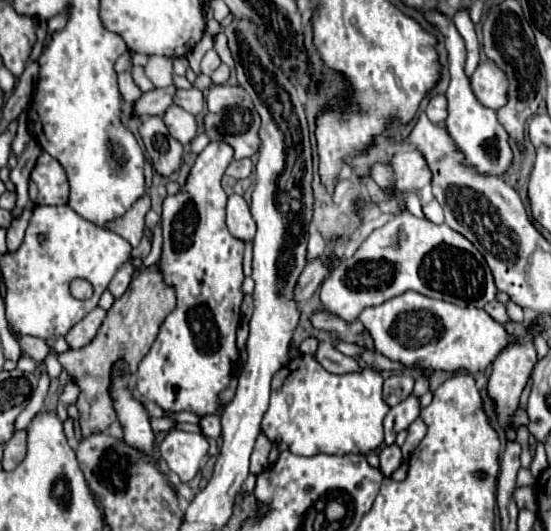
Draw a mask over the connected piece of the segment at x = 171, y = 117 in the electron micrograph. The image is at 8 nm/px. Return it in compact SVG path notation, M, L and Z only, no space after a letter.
M175 104L167 108L163 120L165 120L165 126L169 128L171 136L175 140L179 140L183 146L191 144L191 140L197 136L197 120L195 120L195 116L187 114L183 108L179 108Z

